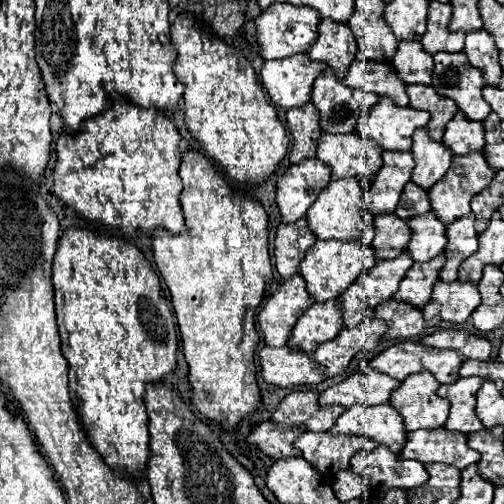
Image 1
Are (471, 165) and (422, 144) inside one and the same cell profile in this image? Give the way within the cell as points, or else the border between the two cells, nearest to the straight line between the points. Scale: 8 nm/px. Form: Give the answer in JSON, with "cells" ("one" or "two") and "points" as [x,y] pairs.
{"cells":"two","points":[[428,191],[433,184],[436,184],[445,176],[447,170],[451,167],[454,155]]}

